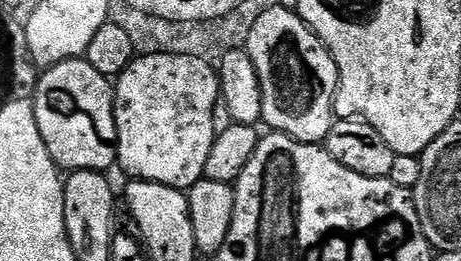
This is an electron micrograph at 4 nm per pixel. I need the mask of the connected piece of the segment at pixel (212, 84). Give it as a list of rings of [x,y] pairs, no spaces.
[[[144,55],[138,56],[116,78],[115,92],[113,94],[113,110],[115,111],[115,123],[117,124],[117,165],[125,173],[130,173],[130,178],[138,181],[154,181],[160,185],[166,185],[172,189],[182,191],[189,190],[196,181],[202,180],[207,167],[207,155],[211,155],[211,147],[215,136],[213,129],[213,112],[219,109],[219,73],[210,62],[203,59],[195,59],[191,55]]]

